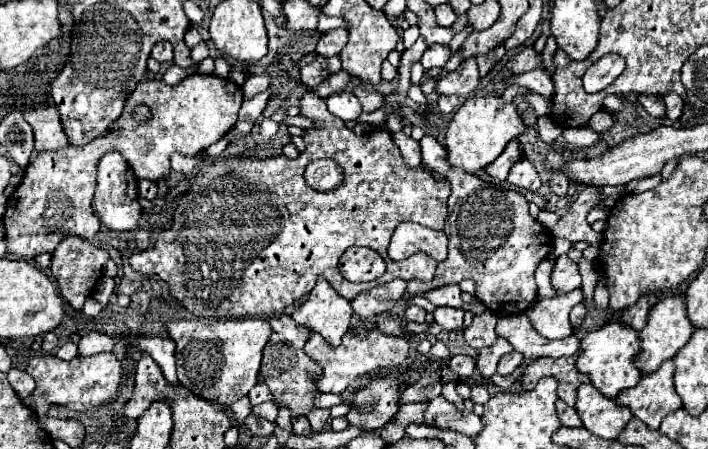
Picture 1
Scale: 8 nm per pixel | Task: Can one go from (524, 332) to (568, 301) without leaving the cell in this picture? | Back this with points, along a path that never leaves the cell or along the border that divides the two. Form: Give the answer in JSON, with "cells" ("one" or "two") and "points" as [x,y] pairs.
{"cells":"two","points":[[523,313],[530,320],[532,327],[545,338],[560,340],[574,334]]}

